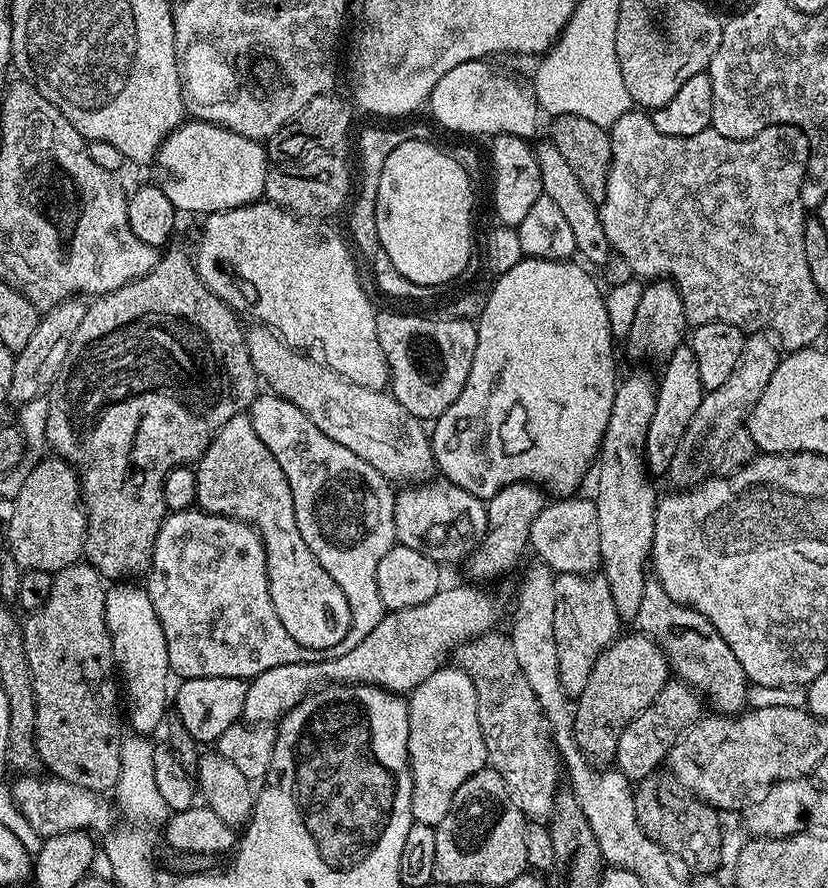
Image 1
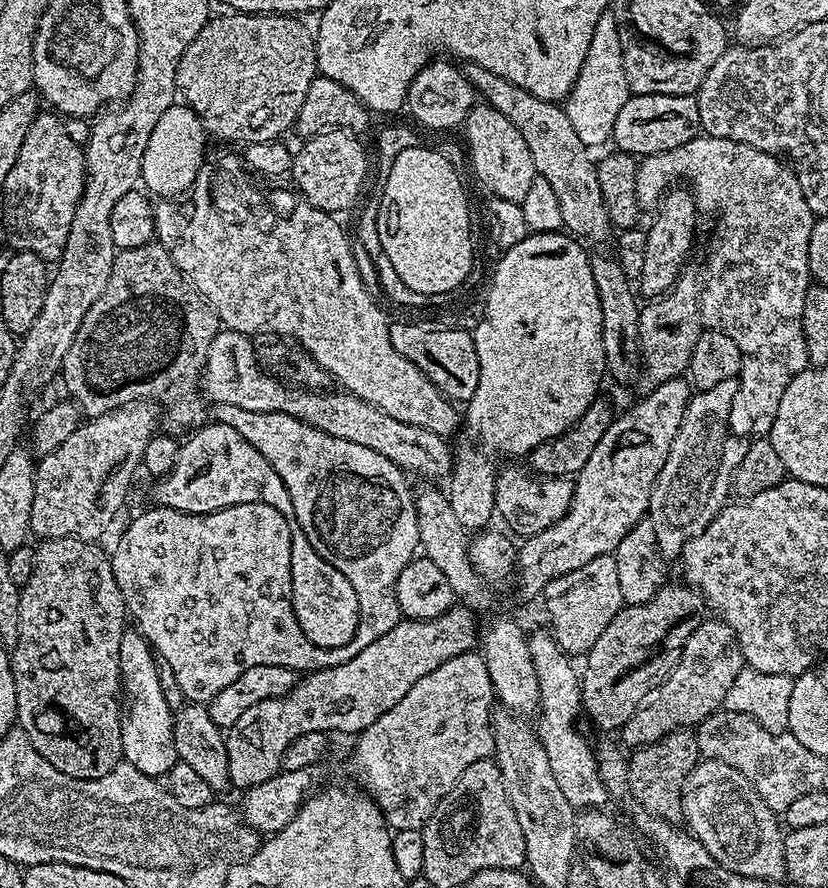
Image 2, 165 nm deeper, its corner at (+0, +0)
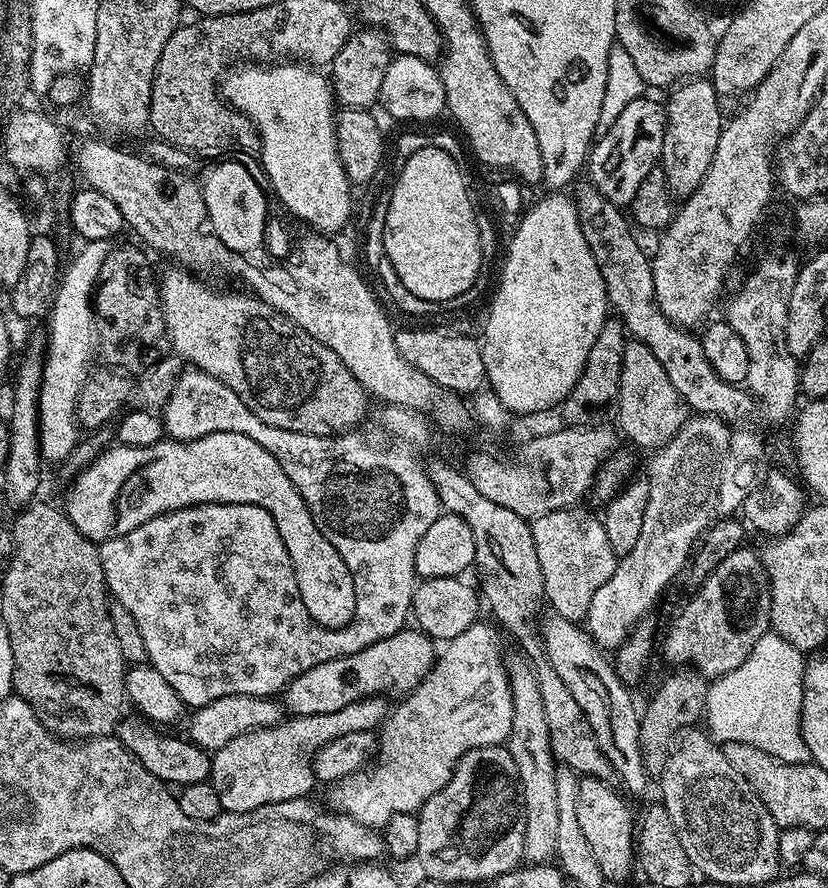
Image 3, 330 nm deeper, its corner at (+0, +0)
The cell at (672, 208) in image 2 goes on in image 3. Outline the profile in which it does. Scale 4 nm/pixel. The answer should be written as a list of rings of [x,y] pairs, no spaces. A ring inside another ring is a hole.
[[[693,78],[683,81],[675,85],[667,96],[659,167],[664,170],[668,192],[677,201],[683,202],[690,194],[694,194],[694,190],[698,190],[698,182],[706,178],[706,170],[714,158],[714,149],[718,146],[726,116],[720,113],[721,101],[711,79]]]

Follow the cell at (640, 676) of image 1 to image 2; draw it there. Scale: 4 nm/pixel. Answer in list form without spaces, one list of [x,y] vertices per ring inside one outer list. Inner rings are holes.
[[[687,582],[672,583],[665,583],[664,587],[656,589],[656,593],[646,602],[621,608],[618,614],[614,614],[614,622],[610,622],[610,626],[602,630],[598,642],[594,642],[594,646],[586,654],[580,682],[582,708],[586,716],[589,716],[604,734],[612,734],[619,730],[626,718],[630,718],[630,714],[634,714],[634,710],[638,710],[660,687],[660,683],[674,670],[675,659],[686,638],[690,638],[690,634],[694,634],[694,630],[698,630],[698,626],[706,619],[703,596]]]

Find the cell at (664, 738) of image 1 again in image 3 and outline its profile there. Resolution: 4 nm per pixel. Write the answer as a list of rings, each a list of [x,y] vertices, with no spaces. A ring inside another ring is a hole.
[[[738,550],[699,584],[684,604],[680,616],[672,620],[668,634],[663,635],[664,656],[672,666],[691,666],[704,676],[715,678],[730,674],[754,650],[754,642],[770,628],[770,594],[764,561],[752,552]]]

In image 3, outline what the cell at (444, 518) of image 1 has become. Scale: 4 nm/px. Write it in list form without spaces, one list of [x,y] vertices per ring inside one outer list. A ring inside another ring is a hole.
[[[549,611],[547,615],[538,624],[544,643],[544,656],[550,666],[558,670],[558,678],[566,682],[566,687],[570,689],[570,694],[574,694],[578,706],[582,706],[582,714],[586,714],[586,722],[590,722],[602,754],[606,754],[612,764],[615,779],[620,779],[619,787],[625,793],[646,791],[650,777],[642,762],[640,712],[638,704],[636,708],[631,694],[628,693],[631,692],[629,685],[623,684],[613,661],[604,657],[607,655],[597,648],[591,636],[577,621],[562,618],[553,611]]]

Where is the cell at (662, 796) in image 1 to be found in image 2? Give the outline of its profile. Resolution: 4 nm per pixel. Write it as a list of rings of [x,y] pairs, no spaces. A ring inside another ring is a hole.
[[[679,728],[666,738],[635,749],[628,756],[628,781],[632,800],[663,820],[679,821],[684,814],[684,779],[701,760],[695,731]]]

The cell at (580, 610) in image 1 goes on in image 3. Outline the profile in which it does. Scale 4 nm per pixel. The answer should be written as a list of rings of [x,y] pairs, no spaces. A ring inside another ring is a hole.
[[[561,510],[542,514],[531,521],[534,550],[538,550],[538,566],[542,566],[544,600],[547,607],[562,618],[584,622],[588,619],[594,590],[599,590],[614,574],[618,557],[606,538],[606,530],[599,519],[580,510]]]

